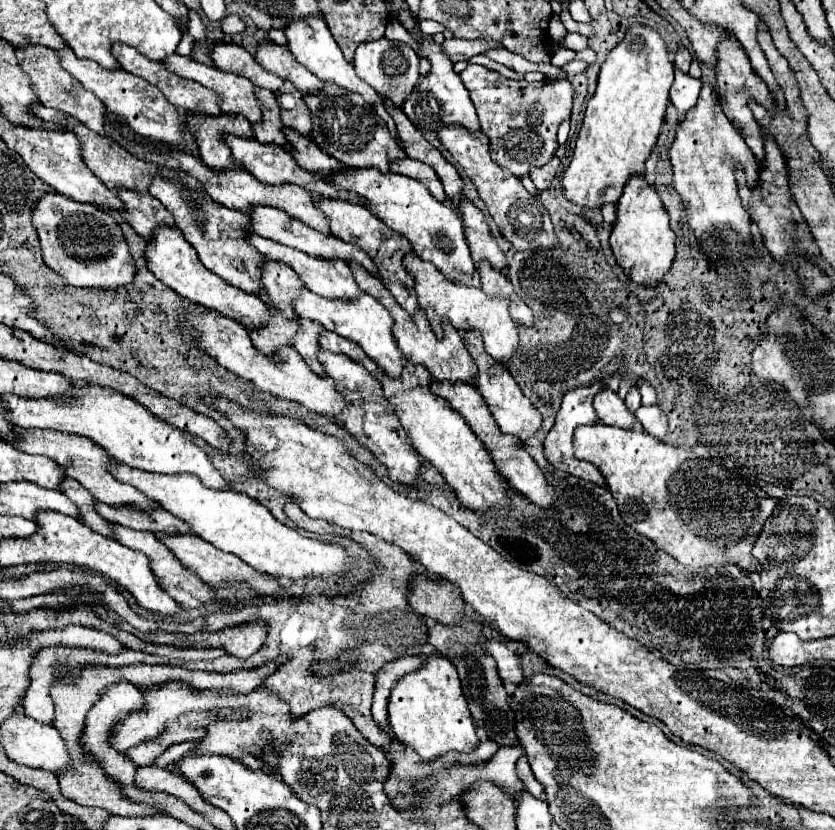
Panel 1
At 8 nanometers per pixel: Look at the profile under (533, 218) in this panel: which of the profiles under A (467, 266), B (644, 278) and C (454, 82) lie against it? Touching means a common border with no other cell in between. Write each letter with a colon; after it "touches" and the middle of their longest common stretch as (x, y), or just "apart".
A: apart
B: apart
C: touches (459, 124)

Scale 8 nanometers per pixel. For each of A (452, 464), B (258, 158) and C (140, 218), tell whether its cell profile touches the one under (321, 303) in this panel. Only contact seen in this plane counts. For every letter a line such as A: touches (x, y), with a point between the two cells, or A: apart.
A: touches (396, 376)
B: apart
C: apart

